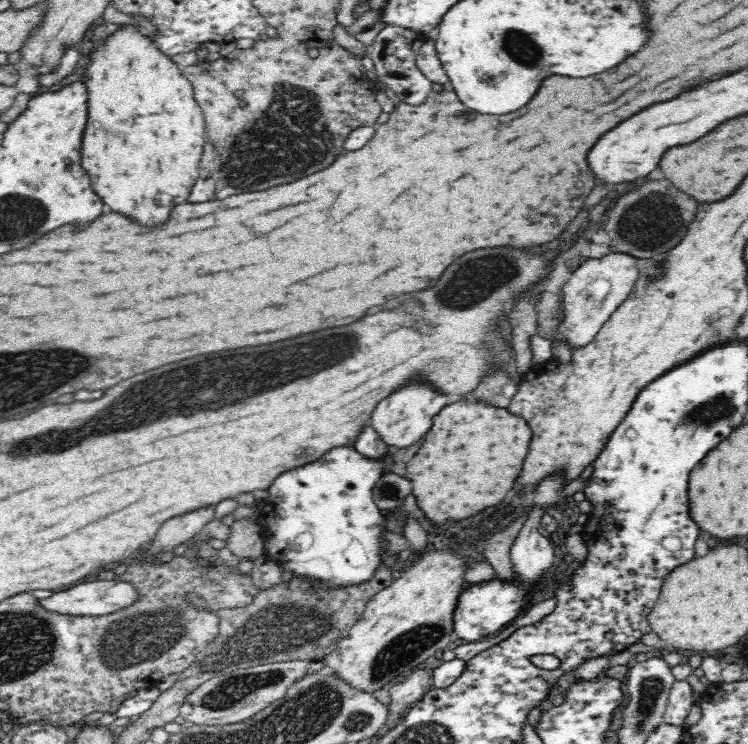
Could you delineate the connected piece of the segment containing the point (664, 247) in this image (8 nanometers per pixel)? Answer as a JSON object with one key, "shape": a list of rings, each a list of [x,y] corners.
{"shape":[[[668,180],[644,182],[608,206],[610,212],[606,214],[604,232],[610,237],[609,250],[638,259],[655,259],[668,254],[688,233],[698,208],[699,203],[692,196],[680,192]]]}

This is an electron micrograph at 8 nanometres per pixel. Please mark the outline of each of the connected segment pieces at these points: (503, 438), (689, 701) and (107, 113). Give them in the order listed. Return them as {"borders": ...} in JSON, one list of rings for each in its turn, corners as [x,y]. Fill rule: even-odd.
{"borders":[[[[460,400],[446,406],[434,418],[432,430],[406,468],[408,478],[414,482],[418,506],[434,522],[468,518],[488,506],[496,506],[498,502],[494,500],[504,500],[514,488],[530,440],[532,432],[526,420],[510,410],[482,400]]],[[[676,680],[670,688],[670,696],[665,710],[665,723],[681,726],[697,700],[688,680]]],[[[124,24],[118,32],[110,34],[110,38],[106,38],[106,42],[98,43],[90,53],[91,63],[85,67],[83,74],[86,86],[88,86],[88,92],[90,92],[90,104],[88,104],[90,106],[88,108],[90,110],[90,120],[88,120],[84,140],[82,140],[82,166],[90,176],[92,190],[102,198],[104,204],[110,206],[112,212],[122,214],[122,216],[130,218],[132,222],[138,222],[140,226],[156,228],[156,226],[170,220],[170,214],[172,214],[174,206],[188,202],[190,190],[198,180],[198,166],[200,166],[200,160],[202,160],[202,149],[207,142],[202,109],[197,105],[194,98],[192,85],[181,75],[181,70],[176,67],[170,57],[162,54],[157,46],[154,46],[152,37],[142,35],[136,26]],[[158,194],[166,194],[170,198],[170,206],[152,206],[154,196],[158,196]]]]}

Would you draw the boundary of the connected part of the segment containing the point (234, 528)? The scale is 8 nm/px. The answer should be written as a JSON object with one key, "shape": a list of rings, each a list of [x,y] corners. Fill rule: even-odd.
{"shape":[[[248,518],[236,519],[230,526],[231,537],[226,541],[227,547],[239,559],[249,556],[256,560],[264,550],[266,534],[262,526],[256,526]]]}

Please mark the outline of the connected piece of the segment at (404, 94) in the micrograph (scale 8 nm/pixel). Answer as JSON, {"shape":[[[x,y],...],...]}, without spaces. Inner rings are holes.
{"shape":[[[387,24],[374,39],[368,50],[368,56],[375,65],[377,76],[385,82],[398,96],[400,102],[420,106],[426,102],[431,92],[432,83],[418,70],[416,58],[420,46],[425,42],[426,36],[418,31],[398,25]]]}

